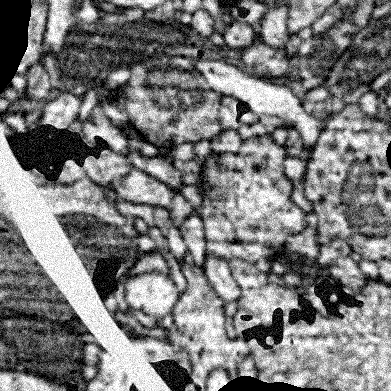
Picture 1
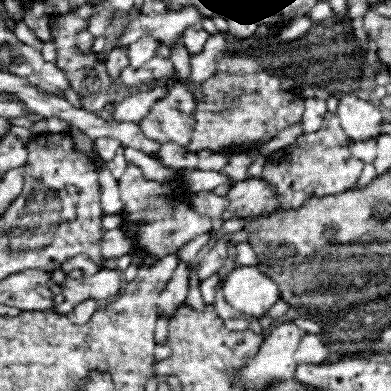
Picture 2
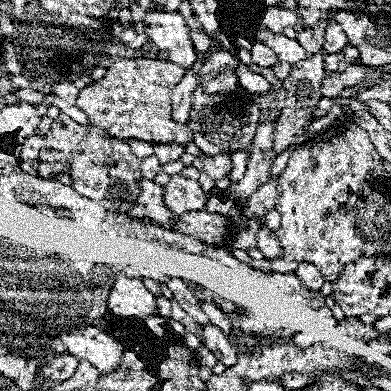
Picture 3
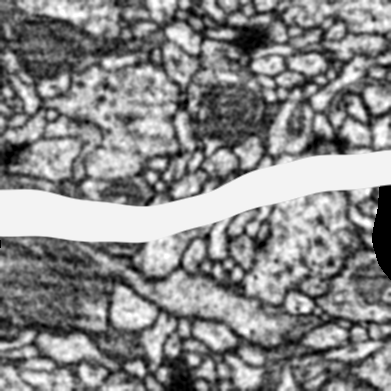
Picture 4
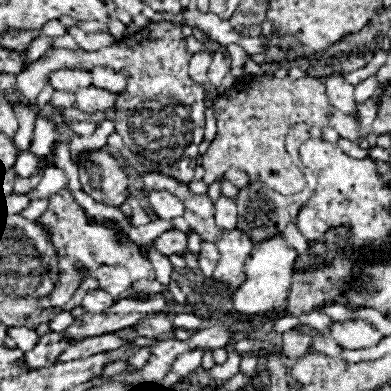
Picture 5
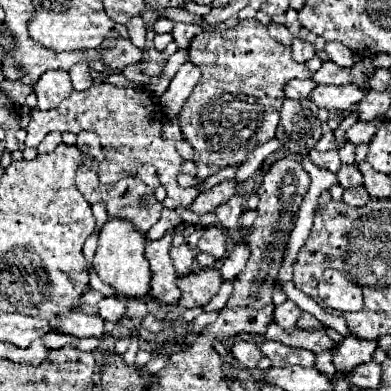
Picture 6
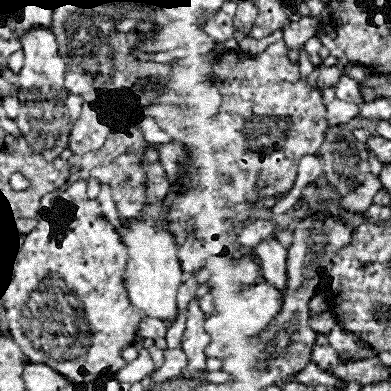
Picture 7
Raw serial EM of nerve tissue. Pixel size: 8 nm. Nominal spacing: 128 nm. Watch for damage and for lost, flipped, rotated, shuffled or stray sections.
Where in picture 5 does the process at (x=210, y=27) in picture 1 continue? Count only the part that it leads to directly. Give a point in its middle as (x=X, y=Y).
(x=199, y=64)

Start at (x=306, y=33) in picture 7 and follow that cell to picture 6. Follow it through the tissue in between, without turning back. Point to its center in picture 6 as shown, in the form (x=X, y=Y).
(x=279, y=3)

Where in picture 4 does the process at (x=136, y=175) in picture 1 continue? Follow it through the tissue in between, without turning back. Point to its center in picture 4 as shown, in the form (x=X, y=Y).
(x=160, y=256)

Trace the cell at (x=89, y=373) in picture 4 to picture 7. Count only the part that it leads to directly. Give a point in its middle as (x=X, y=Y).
(x=67, y=306)

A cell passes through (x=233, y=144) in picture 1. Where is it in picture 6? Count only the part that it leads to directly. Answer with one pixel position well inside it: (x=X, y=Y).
(x=229, y=215)

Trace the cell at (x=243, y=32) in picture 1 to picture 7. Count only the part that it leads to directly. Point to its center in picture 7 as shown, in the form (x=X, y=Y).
(x=342, y=112)

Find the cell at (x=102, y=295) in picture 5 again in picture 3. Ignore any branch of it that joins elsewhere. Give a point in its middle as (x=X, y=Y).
(x=312, y=279)

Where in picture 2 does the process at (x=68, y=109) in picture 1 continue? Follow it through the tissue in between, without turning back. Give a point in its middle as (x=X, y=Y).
(x=358, y=119)

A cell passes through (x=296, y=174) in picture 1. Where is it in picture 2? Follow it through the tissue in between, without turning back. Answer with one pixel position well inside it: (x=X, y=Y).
(x=116, y=166)

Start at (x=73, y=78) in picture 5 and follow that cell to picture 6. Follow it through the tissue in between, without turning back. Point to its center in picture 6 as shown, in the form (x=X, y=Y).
(x=344, y=98)

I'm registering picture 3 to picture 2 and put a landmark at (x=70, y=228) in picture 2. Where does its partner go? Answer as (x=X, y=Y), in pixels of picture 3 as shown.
(x=332, y=218)

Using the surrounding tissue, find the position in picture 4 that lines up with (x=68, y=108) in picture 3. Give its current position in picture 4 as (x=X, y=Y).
(x=64, y=106)

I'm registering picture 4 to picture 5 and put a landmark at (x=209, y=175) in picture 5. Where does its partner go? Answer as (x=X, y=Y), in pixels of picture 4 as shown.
(x=184, y=162)

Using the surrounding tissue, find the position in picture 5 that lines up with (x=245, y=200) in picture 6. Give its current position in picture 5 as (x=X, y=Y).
(x=144, y=204)

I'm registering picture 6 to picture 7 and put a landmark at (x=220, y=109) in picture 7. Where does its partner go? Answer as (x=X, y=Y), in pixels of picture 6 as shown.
(x=188, y=89)

